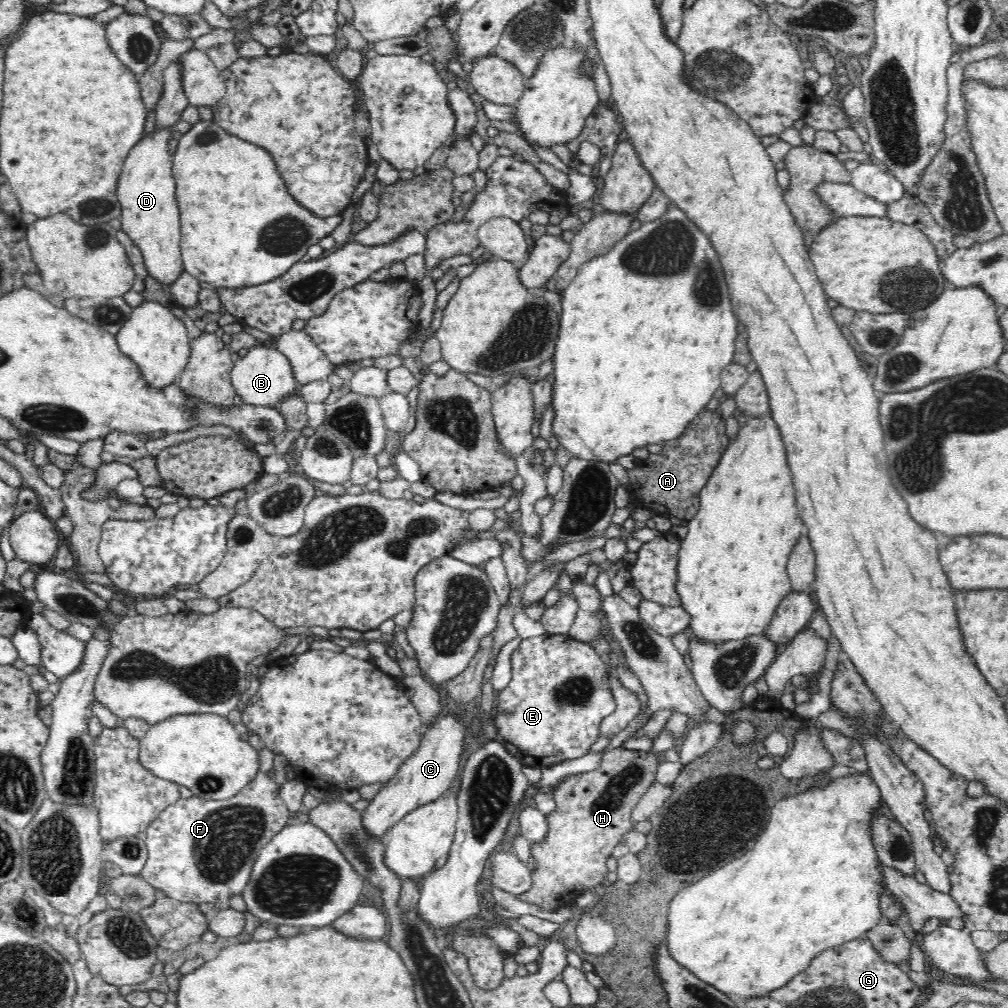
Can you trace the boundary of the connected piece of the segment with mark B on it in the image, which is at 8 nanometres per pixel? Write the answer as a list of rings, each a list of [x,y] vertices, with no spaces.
[[[259,345],[243,351],[240,359],[233,362],[232,368],[229,370],[229,385],[232,386],[236,399],[242,404],[272,408],[299,389],[294,382],[286,357],[272,347]]]

